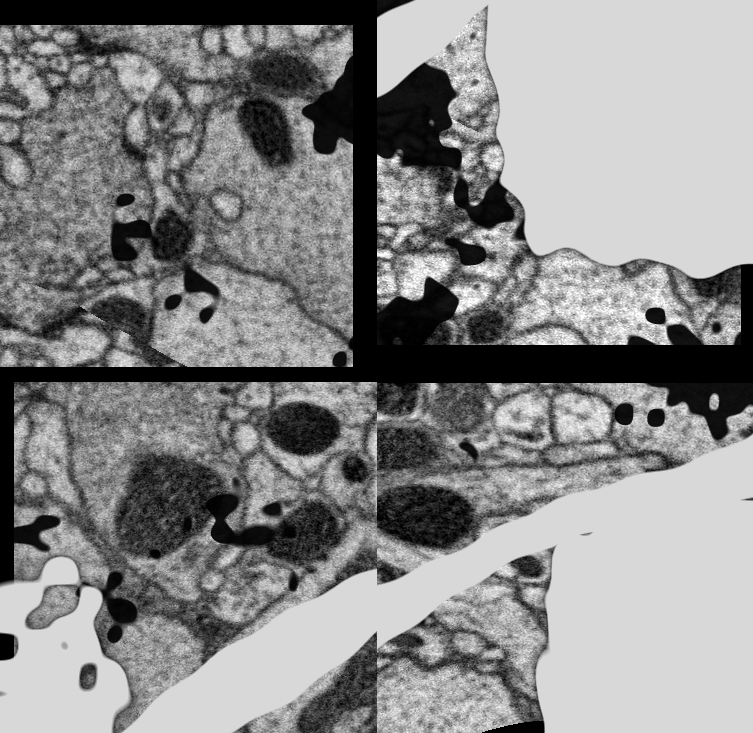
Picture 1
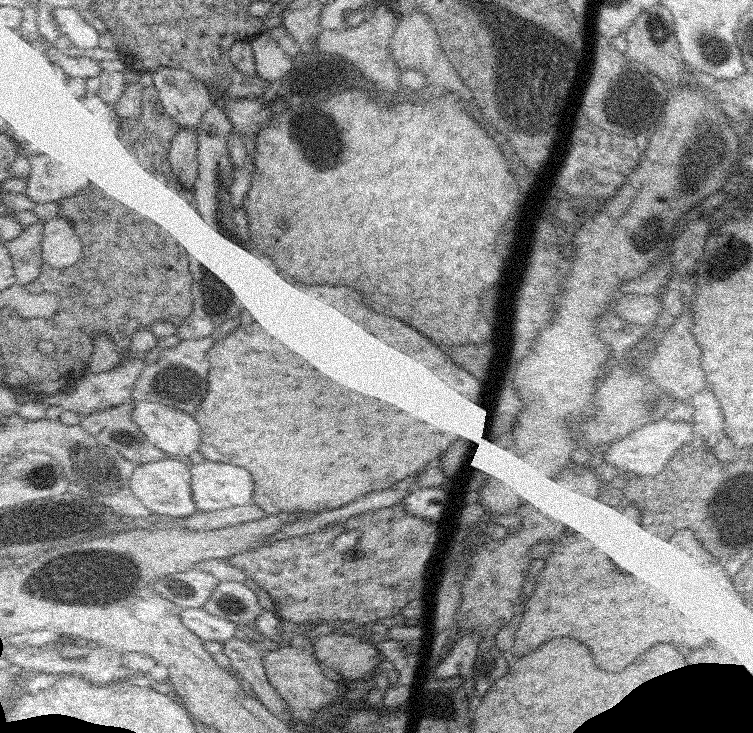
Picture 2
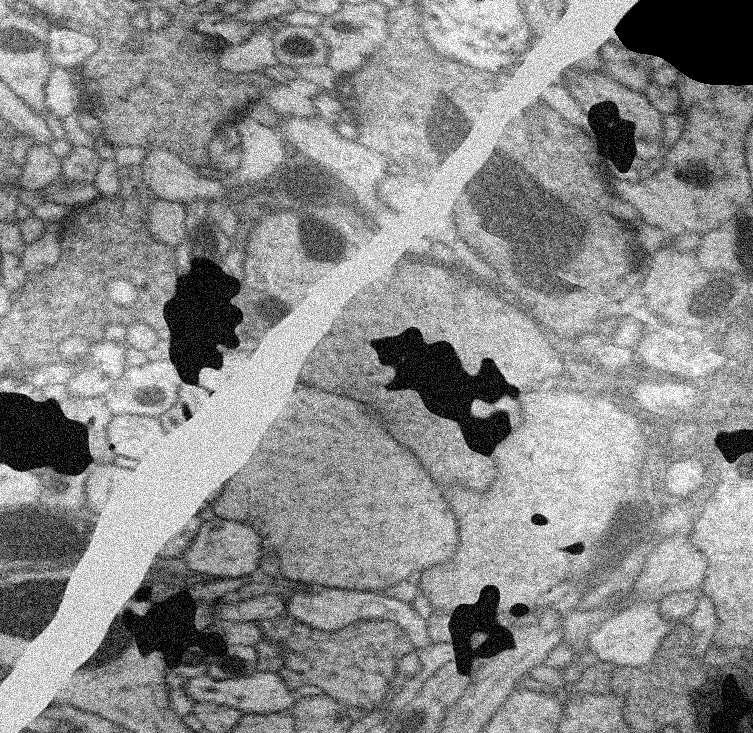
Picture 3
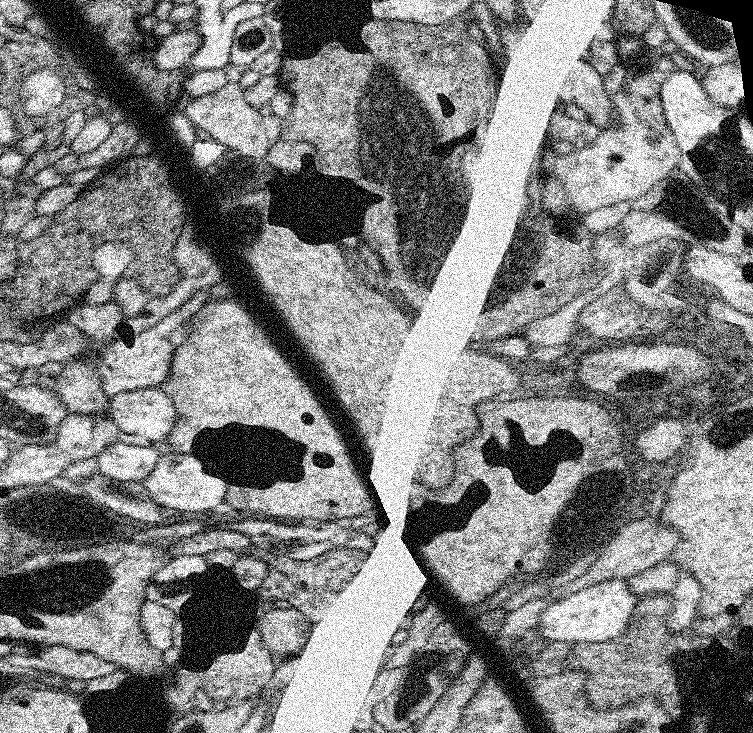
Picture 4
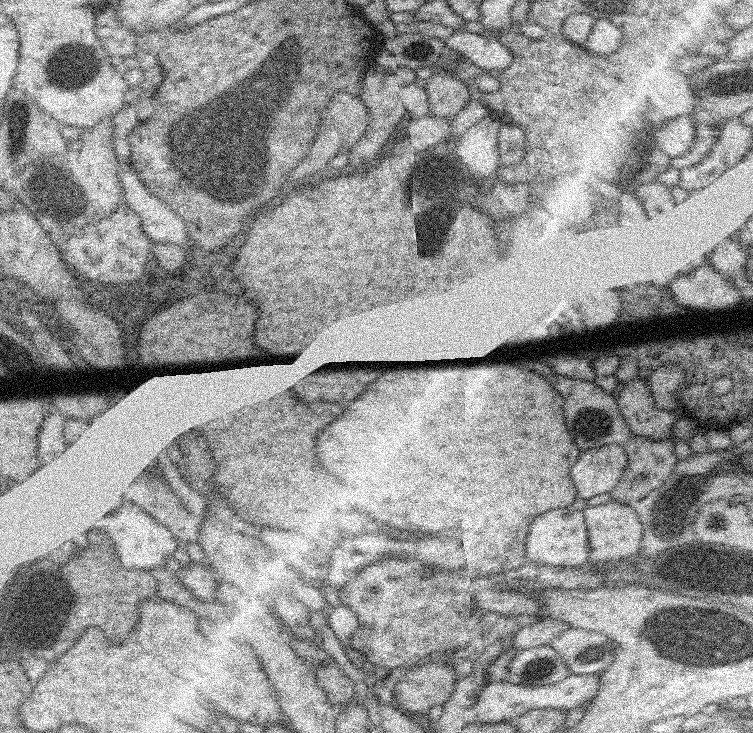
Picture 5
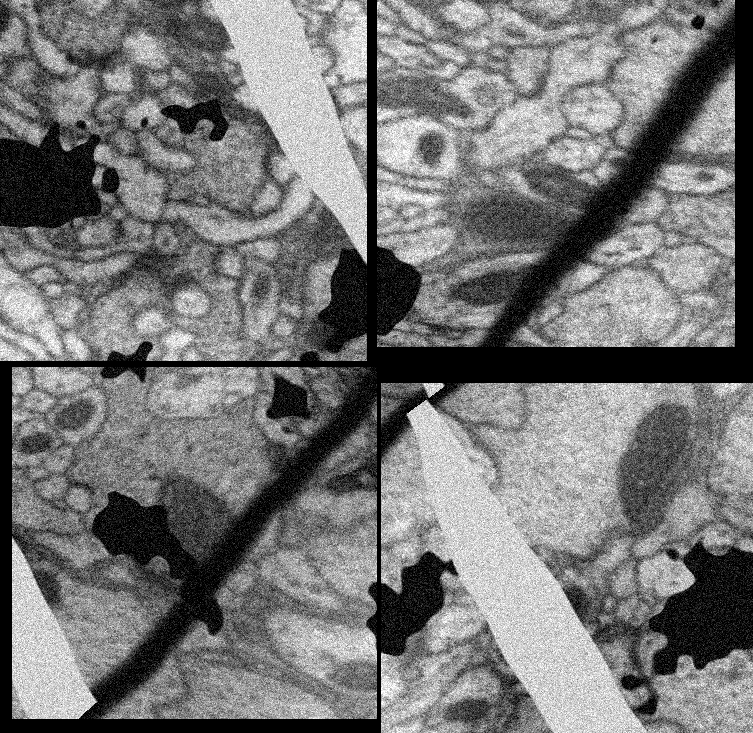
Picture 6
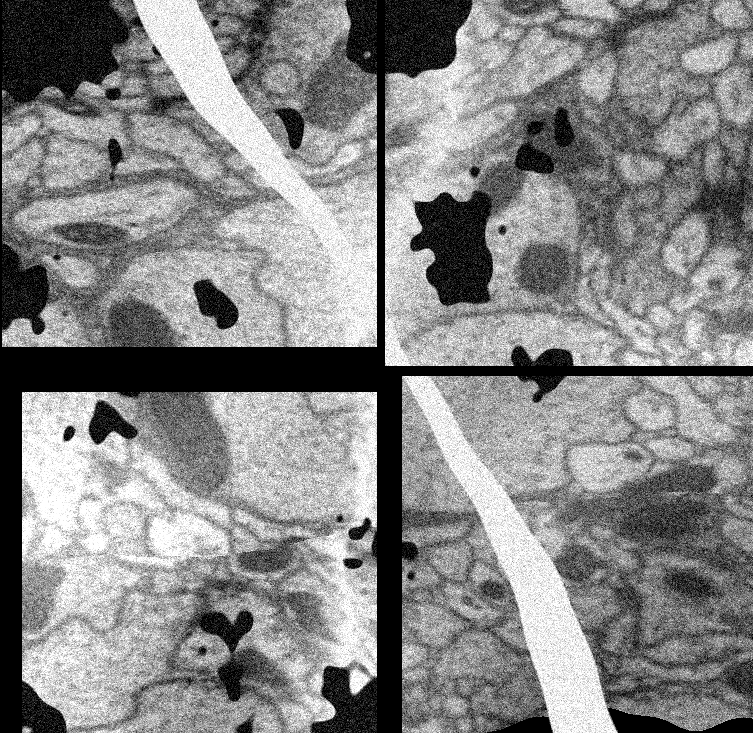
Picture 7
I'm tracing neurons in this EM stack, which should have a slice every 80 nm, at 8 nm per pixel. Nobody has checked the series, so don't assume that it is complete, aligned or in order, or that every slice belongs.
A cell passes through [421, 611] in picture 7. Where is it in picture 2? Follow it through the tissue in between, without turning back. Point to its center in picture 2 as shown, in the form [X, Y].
[355, 658]

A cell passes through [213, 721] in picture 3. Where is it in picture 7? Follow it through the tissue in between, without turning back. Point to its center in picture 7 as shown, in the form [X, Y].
[584, 609]

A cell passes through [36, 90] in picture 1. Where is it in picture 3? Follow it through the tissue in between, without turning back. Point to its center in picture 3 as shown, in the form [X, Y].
[68, 193]

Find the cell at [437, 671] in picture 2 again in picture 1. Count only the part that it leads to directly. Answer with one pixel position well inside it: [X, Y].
[463, 295]

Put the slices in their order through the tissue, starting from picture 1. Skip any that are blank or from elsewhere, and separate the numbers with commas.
1, 2, 5, 3, 4, 6, 7

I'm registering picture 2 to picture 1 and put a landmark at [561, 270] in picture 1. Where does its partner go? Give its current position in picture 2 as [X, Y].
[557, 579]

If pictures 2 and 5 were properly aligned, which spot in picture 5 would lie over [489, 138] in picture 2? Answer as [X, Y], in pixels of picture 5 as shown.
[269, 213]

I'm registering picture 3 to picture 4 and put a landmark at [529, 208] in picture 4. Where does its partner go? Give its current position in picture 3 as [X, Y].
[597, 213]

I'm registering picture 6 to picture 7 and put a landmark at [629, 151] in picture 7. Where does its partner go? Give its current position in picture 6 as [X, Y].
[258, 236]

